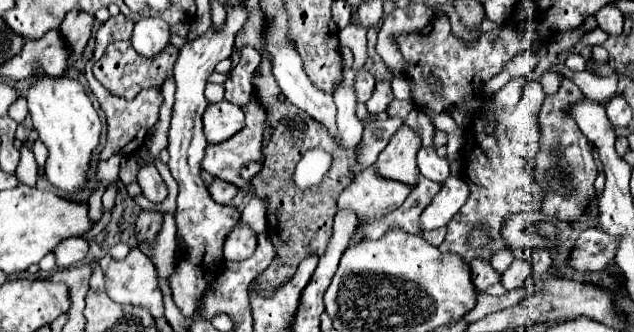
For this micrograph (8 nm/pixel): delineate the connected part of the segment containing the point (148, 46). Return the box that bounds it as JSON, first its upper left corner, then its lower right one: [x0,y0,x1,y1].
[131,17,169,57]

